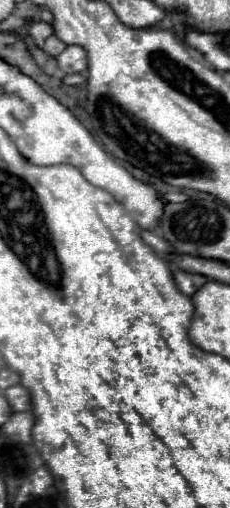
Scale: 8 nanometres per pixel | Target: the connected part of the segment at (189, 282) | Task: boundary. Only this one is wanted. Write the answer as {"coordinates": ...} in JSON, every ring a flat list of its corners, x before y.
{"coordinates":[[175,271,173,279,175,279,175,285,179,287,179,291,183,291,185,295,193,295,207,281,207,277,203,277,203,275,191,275,185,271]]}

